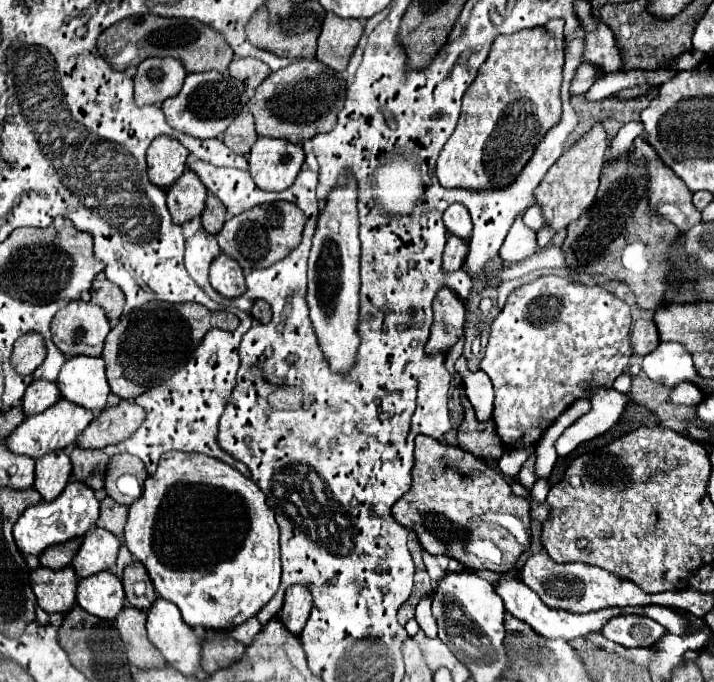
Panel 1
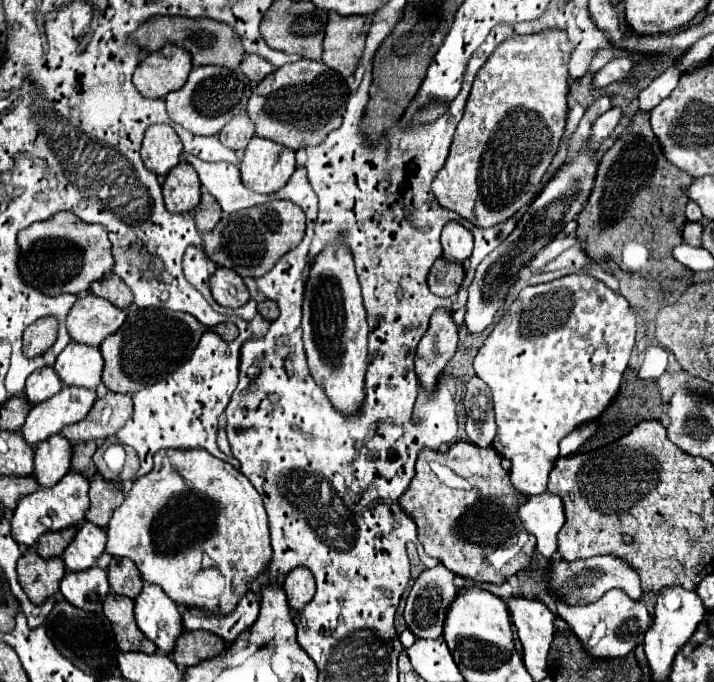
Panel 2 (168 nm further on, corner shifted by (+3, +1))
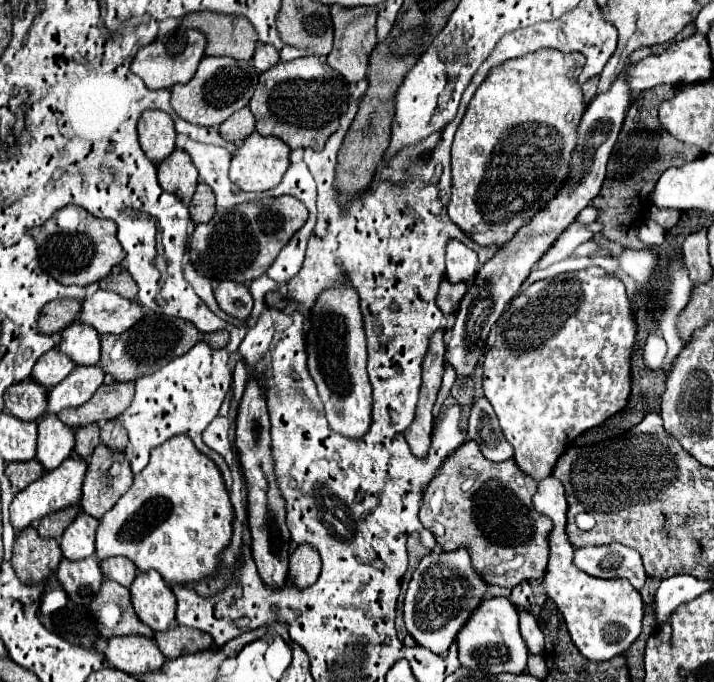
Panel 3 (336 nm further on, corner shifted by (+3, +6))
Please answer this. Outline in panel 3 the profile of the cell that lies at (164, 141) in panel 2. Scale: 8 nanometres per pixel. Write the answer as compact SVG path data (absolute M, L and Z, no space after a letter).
M157 109L141 113L137 123L139 143L153 163L161 163L175 149L175 127L171 115Z

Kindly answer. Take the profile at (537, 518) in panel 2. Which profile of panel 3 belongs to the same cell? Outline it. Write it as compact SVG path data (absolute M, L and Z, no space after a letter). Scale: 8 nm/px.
M553 475L539 481L537 493L533 495L535 509L553 519L553 533L549 537L551 555L547 573L543 577L543 587L547 597L551 597L561 611L567 631L575 643L575 647L589 659L589 661L607 661L615 655L623 655L631 643L641 633L641 619L643 619L643 599L627 579L597 579L581 571L573 563L575 547L571 545L565 525L567 525L567 501L561 481Z

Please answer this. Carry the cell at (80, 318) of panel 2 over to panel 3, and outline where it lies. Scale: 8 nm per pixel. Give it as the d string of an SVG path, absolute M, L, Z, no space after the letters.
M99 289L93 297L83 301L81 323L97 329L97 333L125 333L143 319L143 309L131 299L119 297L113 291Z

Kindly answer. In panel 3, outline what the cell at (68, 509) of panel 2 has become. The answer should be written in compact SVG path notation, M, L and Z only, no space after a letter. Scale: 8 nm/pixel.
M71 455L59 467L47 471L41 479L33 481L33 485L27 485L11 501L11 509L9 509L11 511L11 525L17 531L21 531L21 529L25 529L29 525L35 525L41 517L49 515L49 513L53 513L57 509L75 505L81 499L81 485L83 485L83 479L85 479L85 471L87 471L87 461L83 461L77 455Z

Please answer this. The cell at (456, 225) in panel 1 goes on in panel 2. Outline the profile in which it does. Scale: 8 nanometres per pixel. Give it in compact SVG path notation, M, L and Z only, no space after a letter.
M449 220L441 232L443 256L449 260L465 262L473 250L473 234L455 220Z

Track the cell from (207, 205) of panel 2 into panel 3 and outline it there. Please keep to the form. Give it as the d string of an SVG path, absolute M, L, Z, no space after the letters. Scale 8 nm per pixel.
M207 183L197 185L197 191L189 205L189 213L191 213L191 221L195 225L211 221L211 217L215 215L215 195Z

